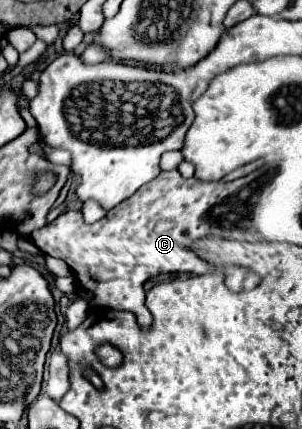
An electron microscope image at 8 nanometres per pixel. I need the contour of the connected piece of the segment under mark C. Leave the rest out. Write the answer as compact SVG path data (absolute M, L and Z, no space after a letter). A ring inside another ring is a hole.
M267 168L233 182L199 182L197 178L183 178L177 170L161 172L135 196L121 202L115 210L109 210L103 220L85 224L79 210L67 210L43 230L35 230L31 240L43 254L69 264L79 286L95 294L91 306L133 312L138 324L149 326L153 317L145 307L143 290L149 278L165 272L203 274L211 270L191 252L189 246L193 240L209 234L237 238L241 232L253 234L253 240L263 240L253 212L261 196L259 190L263 190L265 184ZM219 224L229 228L219 228Z

